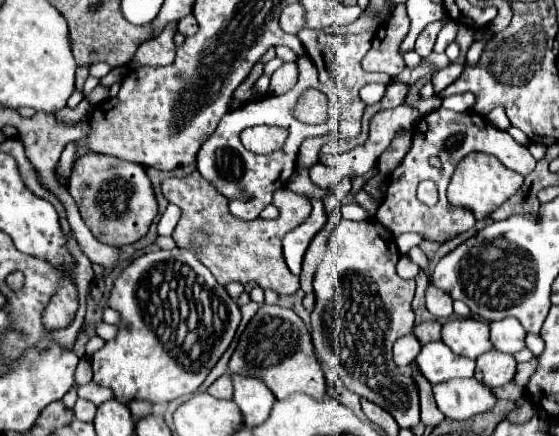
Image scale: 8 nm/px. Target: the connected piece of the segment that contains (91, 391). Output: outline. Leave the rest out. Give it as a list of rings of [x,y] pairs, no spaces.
[[[89,382],[89,384],[81,386],[77,394],[79,394],[79,398],[93,402],[95,406],[101,406],[101,402],[107,402],[107,400],[113,398],[113,392],[109,388],[101,388],[95,382]]]

